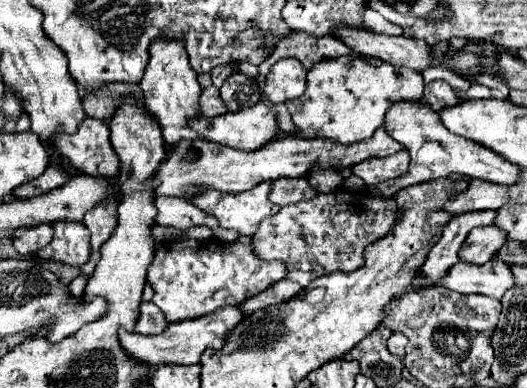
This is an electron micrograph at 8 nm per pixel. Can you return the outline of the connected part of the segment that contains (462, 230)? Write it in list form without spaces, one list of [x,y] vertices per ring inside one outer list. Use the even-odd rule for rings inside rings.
[[[471,211],[471,213],[455,215],[443,227],[441,239],[431,247],[427,261],[421,265],[421,271],[427,275],[427,281],[425,283],[415,281],[411,285],[411,289],[421,289],[421,287],[427,287],[427,285],[435,283],[437,279],[441,279],[441,275],[445,275],[445,271],[449,271],[455,263],[459,263],[459,251],[467,239],[469,231],[473,227],[485,227],[485,225],[493,223],[495,217],[497,217],[495,211]]]

